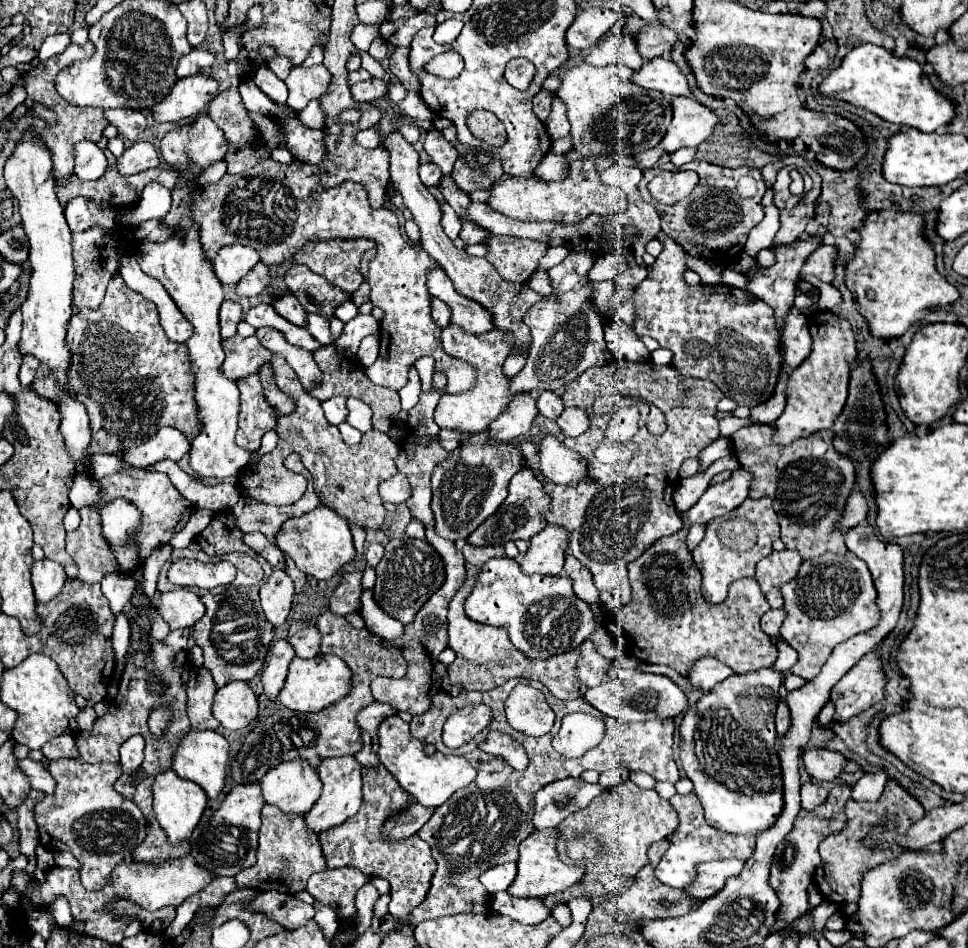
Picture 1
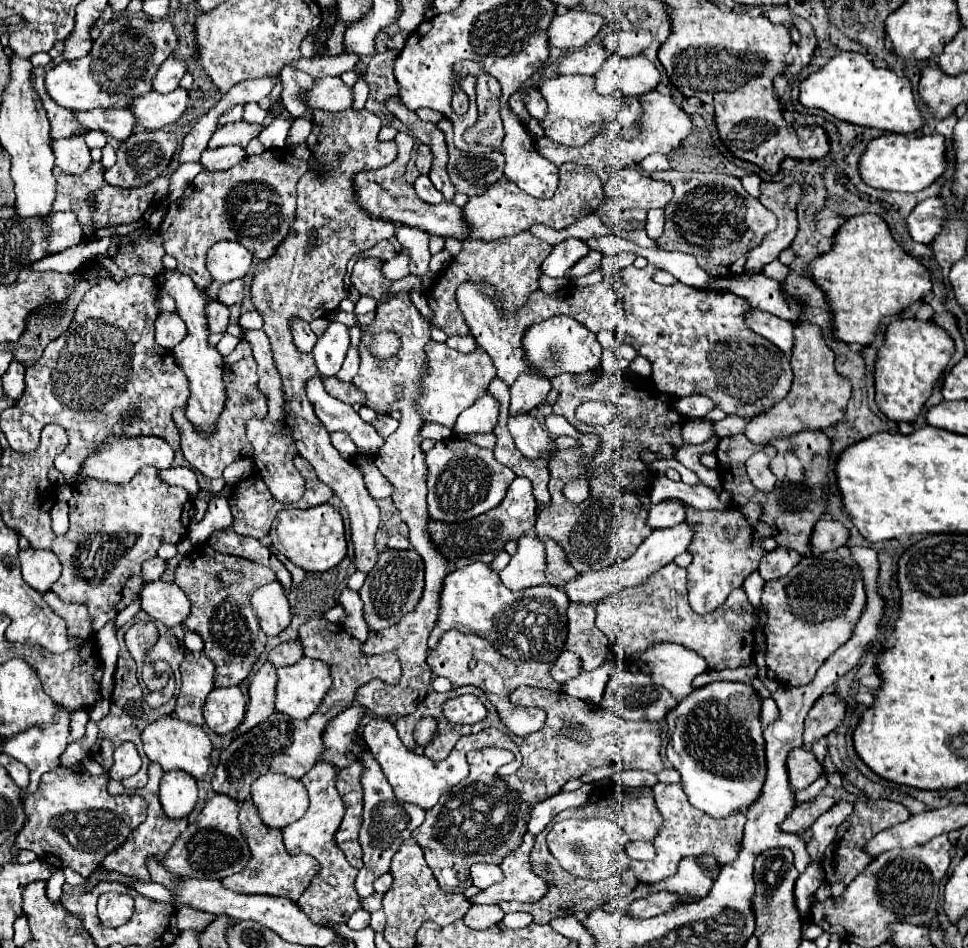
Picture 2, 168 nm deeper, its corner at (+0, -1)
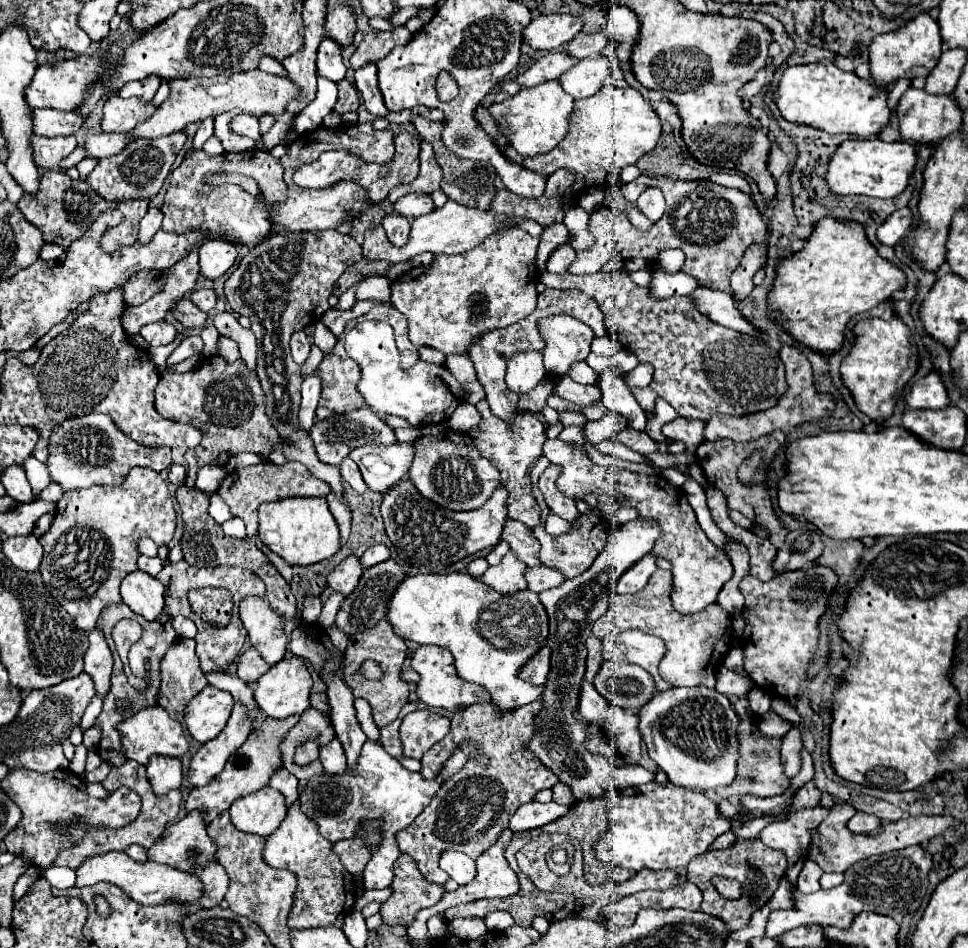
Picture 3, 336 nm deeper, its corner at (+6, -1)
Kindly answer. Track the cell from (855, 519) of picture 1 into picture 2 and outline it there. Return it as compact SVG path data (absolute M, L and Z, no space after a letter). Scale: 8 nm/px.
M819 520L815 524L811 546L815 554L823 554L829 550L837 550L839 546L847 544L849 530L839 520Z

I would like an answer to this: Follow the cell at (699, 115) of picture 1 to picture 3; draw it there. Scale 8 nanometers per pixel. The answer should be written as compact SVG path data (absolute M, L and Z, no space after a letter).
M605 84L597 94L585 100L575 100L565 138L549 154L525 158L523 166L545 176L551 176L557 168L571 170L587 188L613 184L625 166L635 164L643 154L655 148L659 136L661 120L635 88Z

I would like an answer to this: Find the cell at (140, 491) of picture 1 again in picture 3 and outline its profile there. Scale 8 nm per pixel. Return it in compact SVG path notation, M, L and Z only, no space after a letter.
M133 468L121 486L93 486L85 490L73 490L73 492L65 492L57 500L55 520L49 532L45 532L39 538L43 546L43 560L39 572L51 596L73 616L77 626L85 632L91 632L95 628L97 618L101 616L101 610L109 604L121 602L119 596L121 580L129 572L137 570L139 554L135 542L141 536L147 536L157 546L169 544L175 534L175 528L177 528L177 516L173 508L173 496L169 494L161 474L149 468Z

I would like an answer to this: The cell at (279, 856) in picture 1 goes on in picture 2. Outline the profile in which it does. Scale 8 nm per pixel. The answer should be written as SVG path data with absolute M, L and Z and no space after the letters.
M249 798L243 802L243 808L239 812L239 822L245 840L251 846L251 860L247 862L247 868L243 872L223 878L221 884L239 894L271 894L271 896L285 896L297 902L299 896L309 886L309 882L315 878L315 874L319 874L319 862L315 862L315 858L311 858L309 854L295 854L295 856L287 854L281 830L267 826L259 818L255 806L249 804Z

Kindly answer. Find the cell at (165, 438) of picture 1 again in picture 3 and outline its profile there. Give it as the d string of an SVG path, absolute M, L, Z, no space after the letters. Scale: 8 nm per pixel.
M85 414L79 418L71 418L65 422L59 422L51 436L49 436L49 456L47 456L47 468L51 482L59 484L63 492L69 490L81 490L89 486L119 486L125 482L131 468L151 468L155 472L163 472L171 466L171 448L149 448L143 444L137 444L129 436L125 436L115 422L107 414Z

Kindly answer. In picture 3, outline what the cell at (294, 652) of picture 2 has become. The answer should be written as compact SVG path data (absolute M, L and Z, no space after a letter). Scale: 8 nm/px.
M247 646L237 660L237 676L247 684L255 684L257 678L263 676L267 670L269 670L267 662L251 646Z

